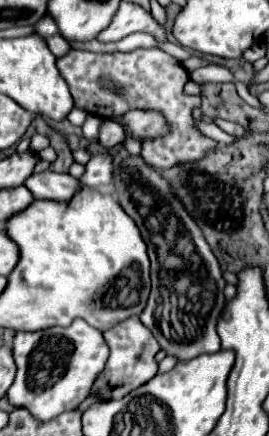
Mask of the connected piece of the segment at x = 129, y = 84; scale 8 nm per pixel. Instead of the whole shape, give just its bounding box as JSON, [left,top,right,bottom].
[57,48,219,170]

